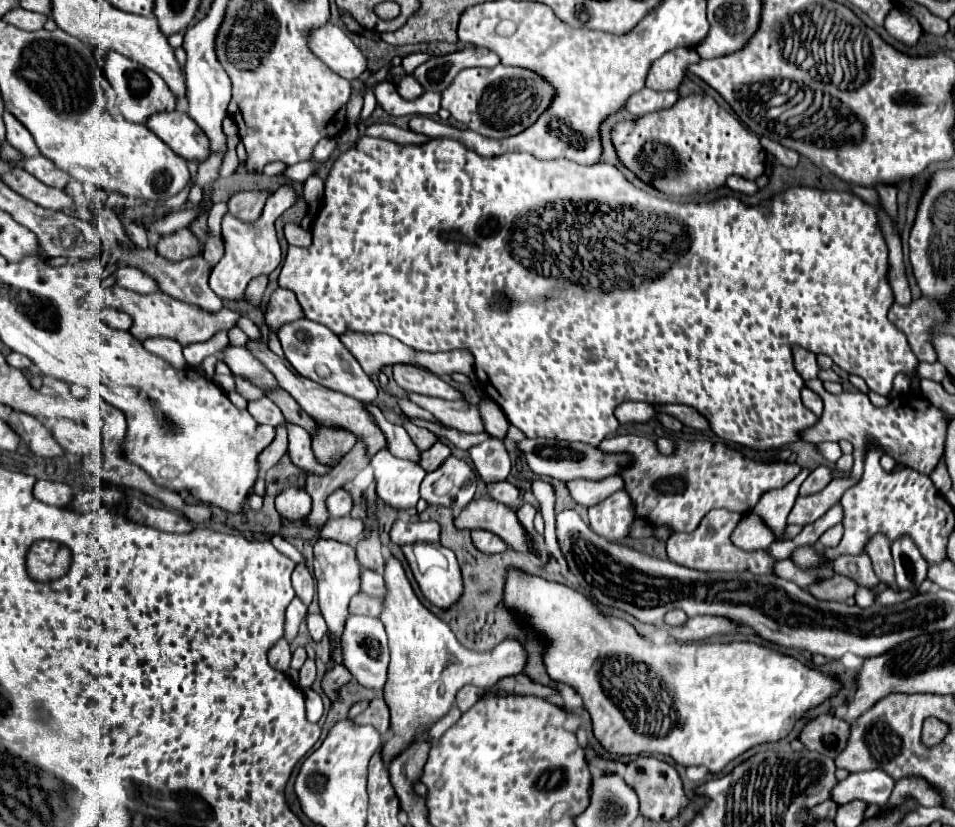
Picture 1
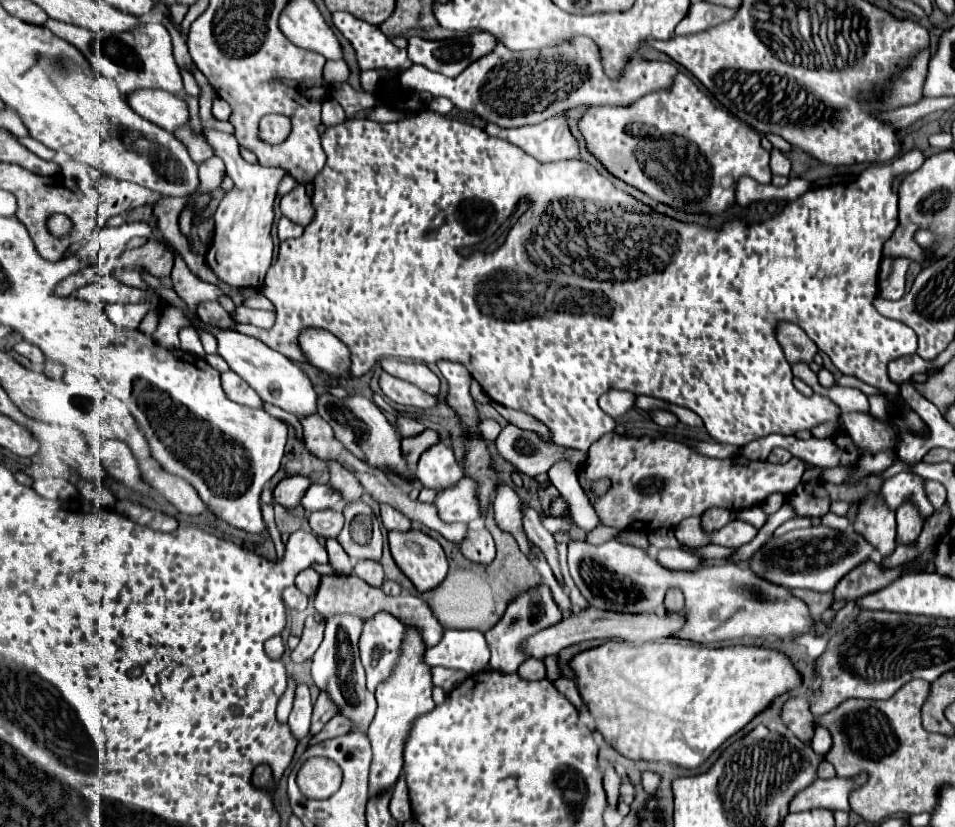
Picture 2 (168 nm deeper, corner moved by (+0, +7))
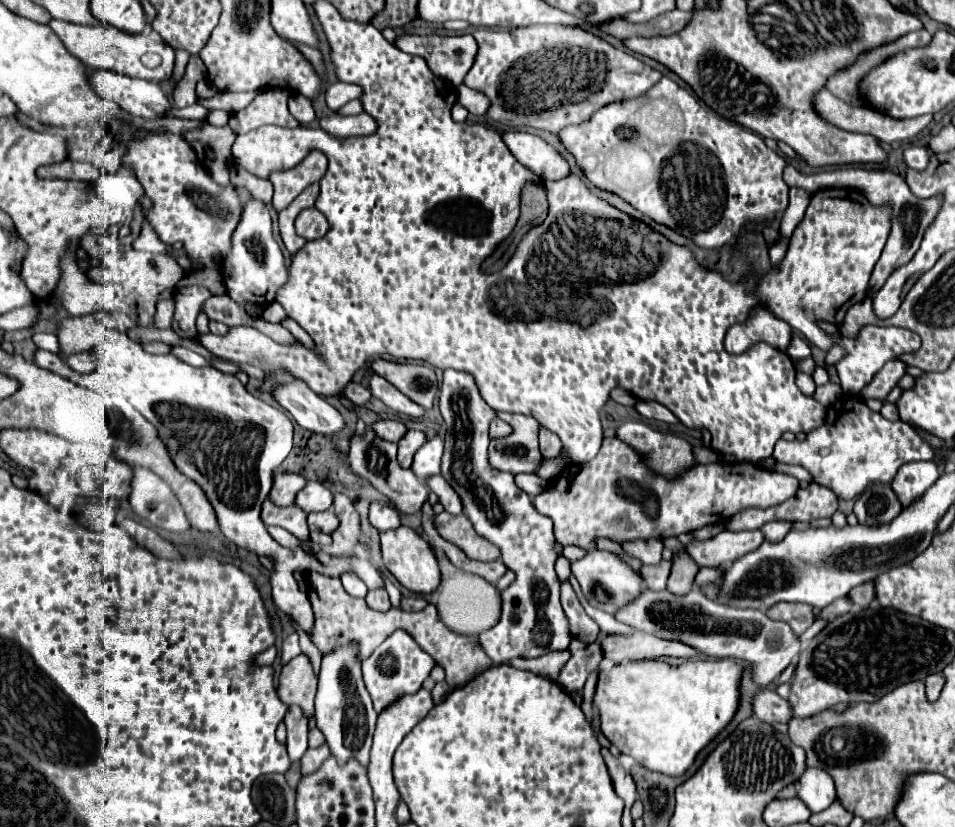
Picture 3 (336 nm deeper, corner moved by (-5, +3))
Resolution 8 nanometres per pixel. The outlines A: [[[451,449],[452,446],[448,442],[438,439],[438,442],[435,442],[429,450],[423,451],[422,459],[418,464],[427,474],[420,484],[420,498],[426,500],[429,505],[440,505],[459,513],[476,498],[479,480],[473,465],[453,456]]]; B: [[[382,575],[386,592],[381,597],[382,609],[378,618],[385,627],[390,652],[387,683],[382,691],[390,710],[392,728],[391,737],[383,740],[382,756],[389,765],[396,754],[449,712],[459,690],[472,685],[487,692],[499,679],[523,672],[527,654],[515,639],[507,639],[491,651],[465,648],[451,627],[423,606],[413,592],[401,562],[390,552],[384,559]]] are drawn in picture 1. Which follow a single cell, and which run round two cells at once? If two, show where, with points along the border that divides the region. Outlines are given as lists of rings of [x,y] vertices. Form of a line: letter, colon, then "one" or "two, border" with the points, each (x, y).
A: two, border (452, 455), (437, 469), (427, 473)
B: one

